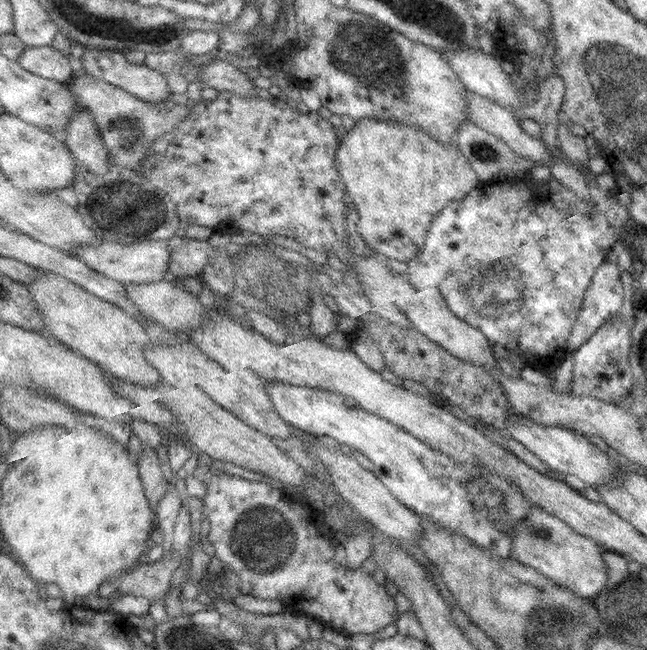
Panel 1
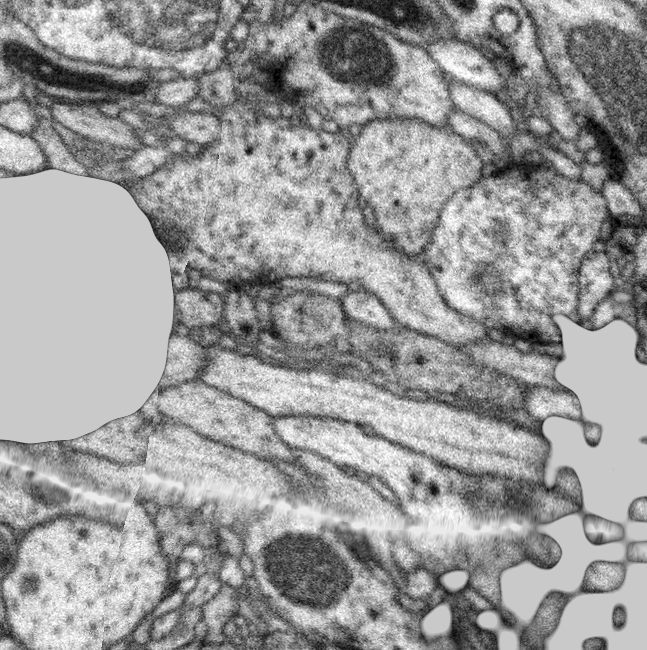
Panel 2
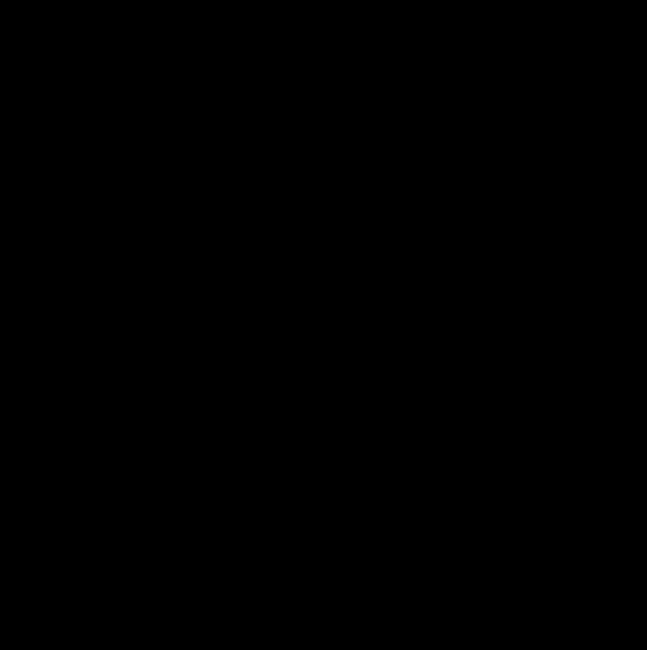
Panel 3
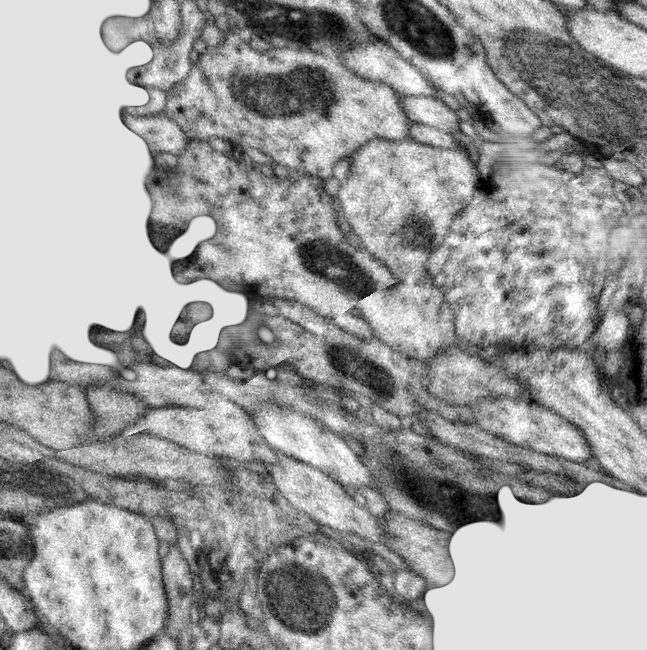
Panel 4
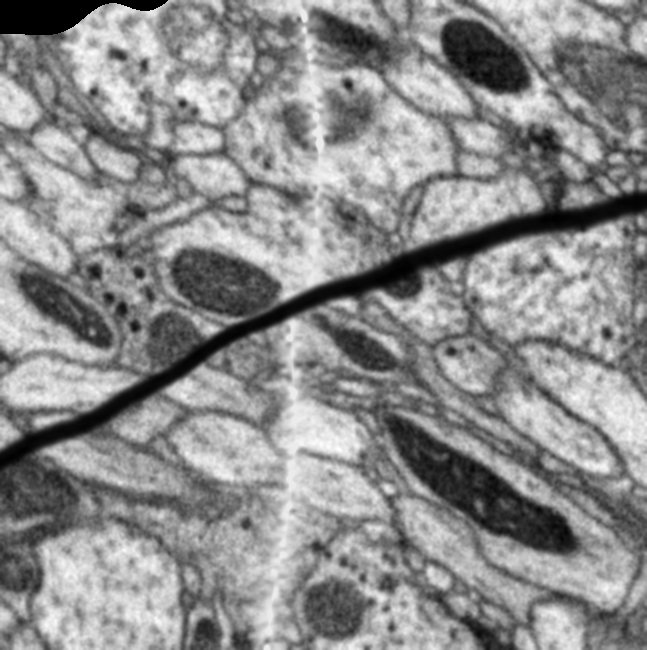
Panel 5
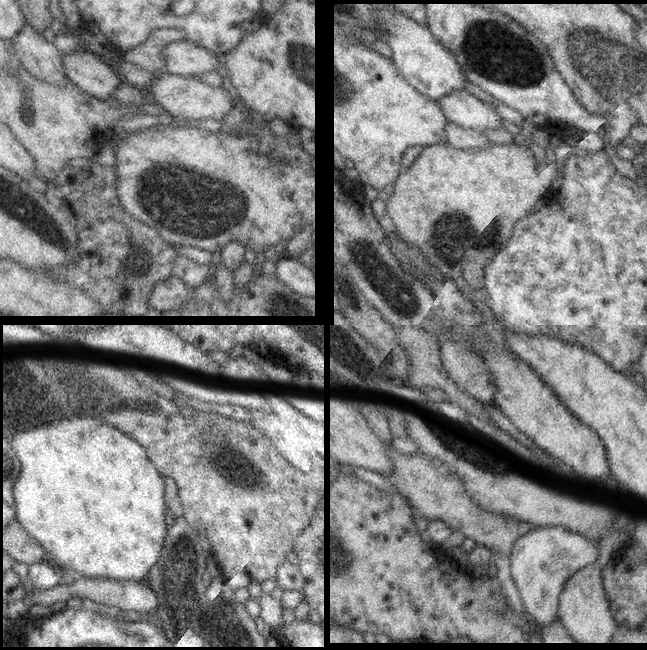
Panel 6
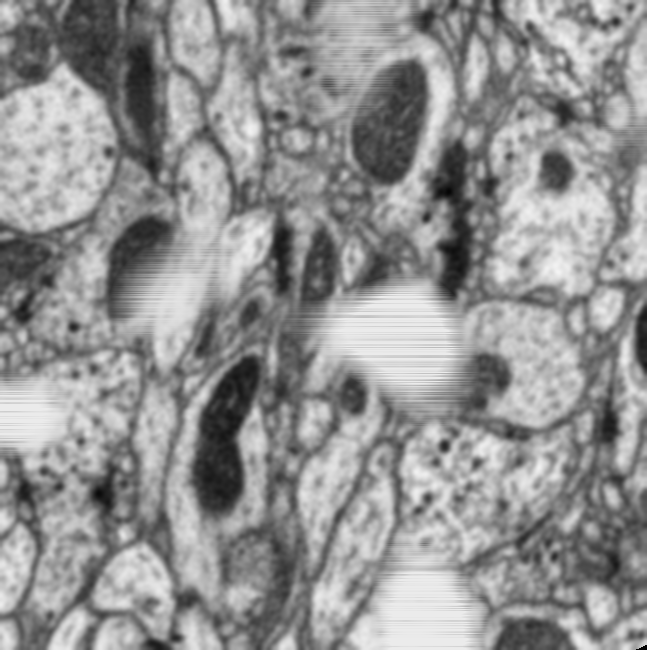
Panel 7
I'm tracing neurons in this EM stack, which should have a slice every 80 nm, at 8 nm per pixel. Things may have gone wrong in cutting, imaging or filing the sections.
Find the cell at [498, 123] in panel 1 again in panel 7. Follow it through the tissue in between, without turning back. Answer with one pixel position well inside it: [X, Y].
[605, 305]

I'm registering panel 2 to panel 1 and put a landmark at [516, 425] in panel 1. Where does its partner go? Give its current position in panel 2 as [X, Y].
[542, 404]

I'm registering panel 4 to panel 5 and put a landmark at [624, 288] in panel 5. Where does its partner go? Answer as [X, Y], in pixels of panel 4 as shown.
[601, 276]

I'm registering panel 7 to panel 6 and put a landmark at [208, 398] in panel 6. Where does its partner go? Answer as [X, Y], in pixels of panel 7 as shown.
[182, 226]

